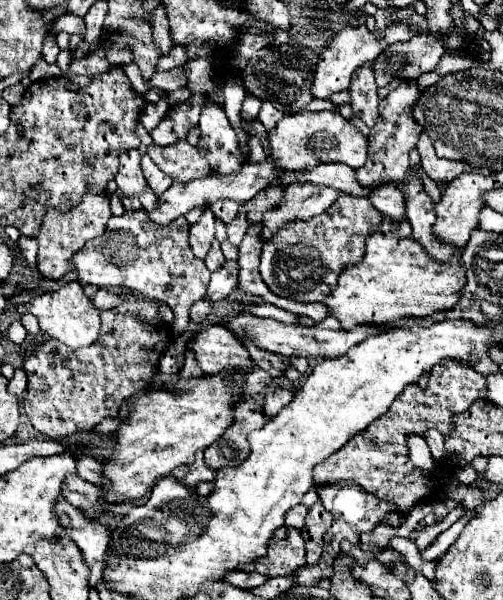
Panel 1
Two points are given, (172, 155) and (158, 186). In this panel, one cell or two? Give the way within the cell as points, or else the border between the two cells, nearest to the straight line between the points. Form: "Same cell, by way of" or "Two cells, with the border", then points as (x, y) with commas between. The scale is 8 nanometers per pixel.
Two cells, with the border (147, 154), (174, 181)

